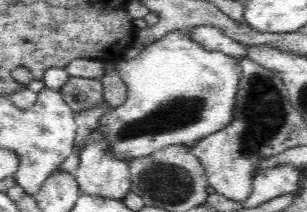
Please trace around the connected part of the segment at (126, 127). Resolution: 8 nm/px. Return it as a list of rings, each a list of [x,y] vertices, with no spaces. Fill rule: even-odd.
[[[186,29],[170,31],[162,39],[144,49],[131,60],[123,58],[116,62],[120,78],[127,86],[124,105],[100,117],[101,133],[111,146],[116,158],[130,161],[152,155],[155,151],[174,145],[192,145],[194,142],[224,130],[232,123],[236,95],[242,79],[242,70],[236,57],[221,51],[208,51],[192,41]]]

